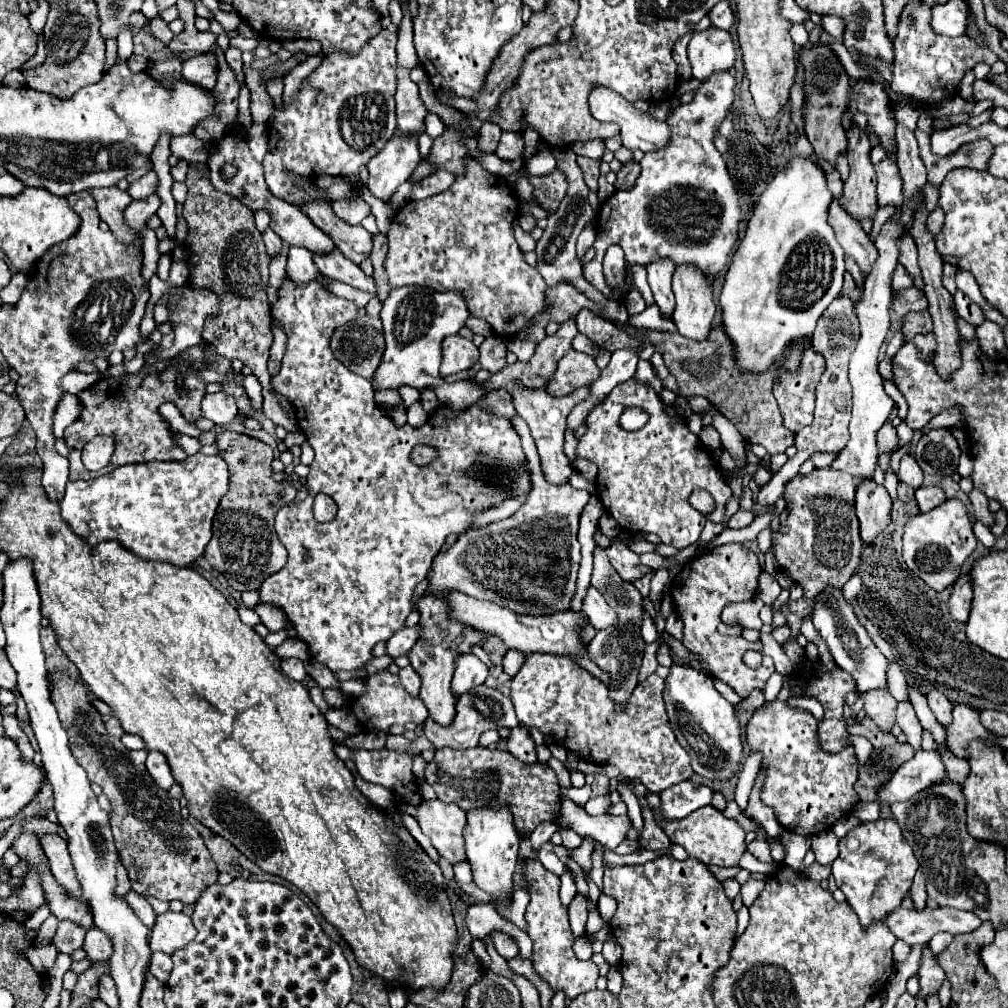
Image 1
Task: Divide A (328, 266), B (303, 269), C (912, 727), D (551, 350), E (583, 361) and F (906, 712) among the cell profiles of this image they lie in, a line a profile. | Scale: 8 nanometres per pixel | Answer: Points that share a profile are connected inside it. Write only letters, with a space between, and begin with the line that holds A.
A
B
C F
D
E

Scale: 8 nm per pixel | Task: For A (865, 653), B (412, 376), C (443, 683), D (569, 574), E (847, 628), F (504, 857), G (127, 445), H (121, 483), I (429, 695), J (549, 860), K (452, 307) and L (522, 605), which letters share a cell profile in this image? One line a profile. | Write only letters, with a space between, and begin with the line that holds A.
A E
B K
C I
D L
F
G
H
J

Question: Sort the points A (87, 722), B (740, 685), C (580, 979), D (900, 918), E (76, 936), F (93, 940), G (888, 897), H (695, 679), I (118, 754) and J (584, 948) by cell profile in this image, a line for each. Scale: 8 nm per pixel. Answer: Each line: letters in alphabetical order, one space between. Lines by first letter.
A I
B
C
D
E
F
G
H
J

